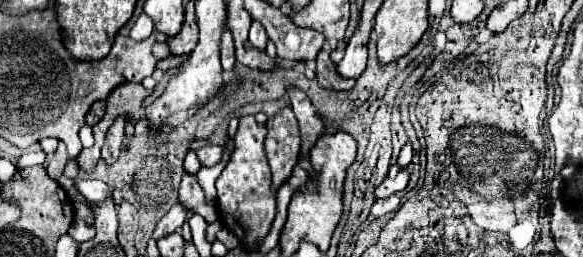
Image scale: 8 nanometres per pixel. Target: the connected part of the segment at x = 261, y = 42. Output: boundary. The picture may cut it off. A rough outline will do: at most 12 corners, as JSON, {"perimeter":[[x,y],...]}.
{"perimeter":[[259,22],[251,24],[249,42],[255,50],[265,50],[267,34]]}

